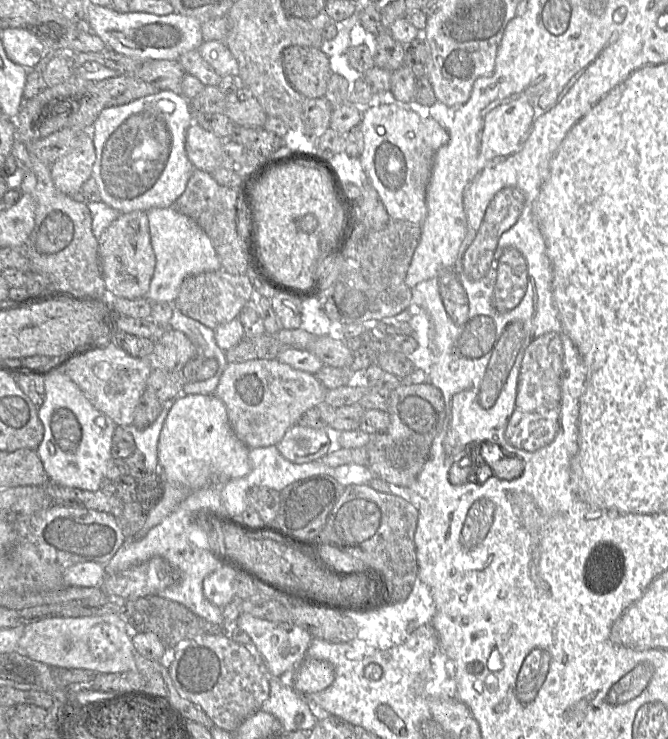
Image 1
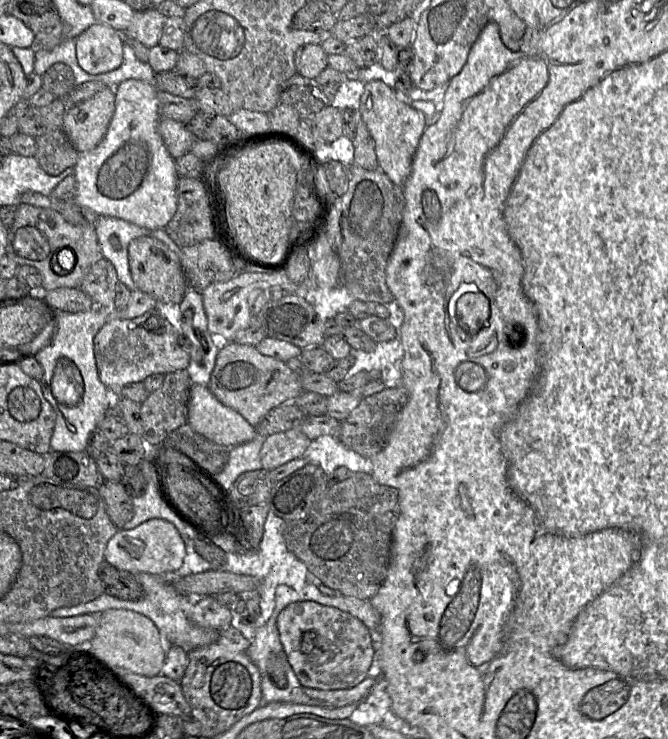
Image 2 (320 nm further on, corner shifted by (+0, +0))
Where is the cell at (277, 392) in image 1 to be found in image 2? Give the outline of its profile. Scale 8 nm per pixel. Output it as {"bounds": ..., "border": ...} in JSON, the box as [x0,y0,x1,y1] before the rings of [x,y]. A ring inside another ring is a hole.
{"bounds":[208,341,304,428],"border":[[[220,341],[208,388],[220,403],[238,412],[254,428],[270,410],[294,401],[304,391],[300,377],[286,362],[235,341]]]}

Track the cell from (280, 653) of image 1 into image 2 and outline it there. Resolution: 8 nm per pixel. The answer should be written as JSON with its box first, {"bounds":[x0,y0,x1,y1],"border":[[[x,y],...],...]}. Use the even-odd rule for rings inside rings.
{"bounds":[277,601,379,690],"border":[[[312,601],[295,602],[280,612],[277,628],[287,660],[302,686],[319,690],[349,689],[368,676],[374,659],[373,641],[379,633],[371,633],[363,622],[351,614]]]}

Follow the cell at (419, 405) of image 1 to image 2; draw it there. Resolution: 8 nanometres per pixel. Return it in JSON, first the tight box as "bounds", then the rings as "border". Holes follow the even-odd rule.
{"bounds":[336,386,408,459],"border":[[[403,386],[385,388],[381,392],[363,398],[351,414],[340,422],[336,437],[348,449],[366,459],[371,459],[387,446],[407,401],[408,393]]]}

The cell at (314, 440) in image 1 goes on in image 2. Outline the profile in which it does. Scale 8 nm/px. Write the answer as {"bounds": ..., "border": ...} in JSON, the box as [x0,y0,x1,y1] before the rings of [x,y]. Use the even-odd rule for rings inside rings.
{"bounds":[259,428,311,471],"border":[[[299,428],[267,436],[259,454],[263,469],[270,471],[301,458],[310,443],[311,440]]]}

